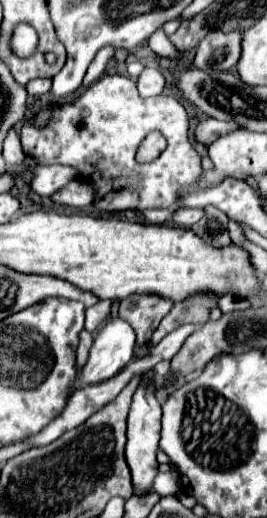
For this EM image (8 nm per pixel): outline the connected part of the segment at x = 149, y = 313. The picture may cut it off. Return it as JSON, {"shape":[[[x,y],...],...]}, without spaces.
{"shape":[[[129,297],[119,305],[119,317],[125,317],[131,323],[137,335],[137,347],[147,345],[153,331],[161,323],[161,319],[171,311],[173,303],[163,297]]]}

